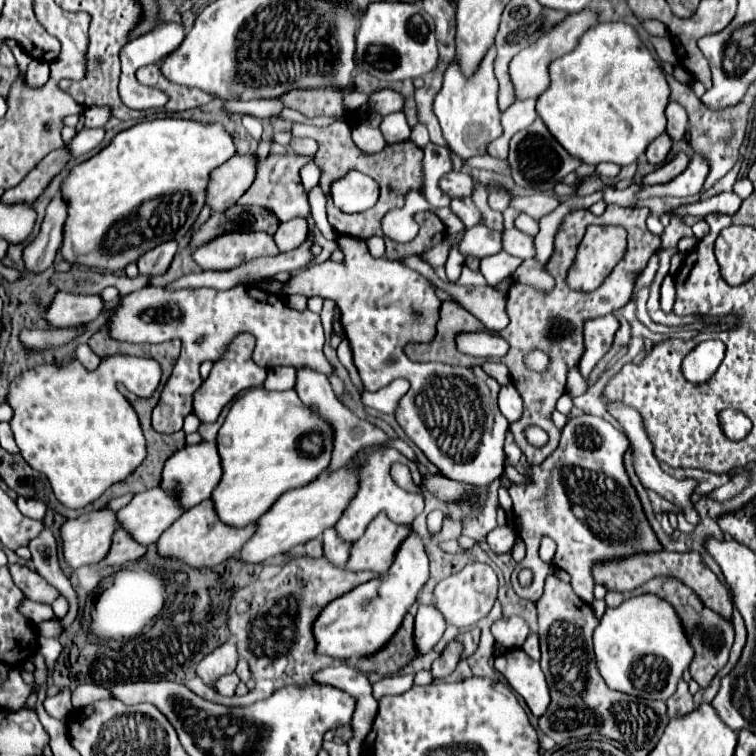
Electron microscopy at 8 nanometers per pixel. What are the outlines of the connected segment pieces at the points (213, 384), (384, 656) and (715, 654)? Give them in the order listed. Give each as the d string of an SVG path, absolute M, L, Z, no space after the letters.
M242 333L238 335L225 354L225 359L219 359L209 377L203 381L203 385L195 391L195 403L193 403L193 413L203 421L203 423L213 423L217 421L221 409L241 391L249 389L249 387L261 387L265 377L267 377L267 371L257 367L251 359L249 359L249 352L255 347L255 338L248 333Z
M407 613L397 633L381 647L377 653L359 657L355 661L355 667L363 673L375 673L375 675L391 675L405 663L409 663L415 657L413 649L413 617Z
M657 577L657 579L651 579L649 583L645 583L643 587L631 591L631 593L613 593L609 591L607 597L605 597L605 603L607 607L617 607L621 605L625 599L633 597L633 595L645 595L645 593L653 593L653 595L659 595L663 599L667 599L669 603L673 603L673 607L677 607L677 613L681 615L681 621L685 623L685 631L695 647L695 659L689 667L691 671L691 677L703 687L707 689L713 681L713 677L727 665L729 661L729 651L731 651L731 645L733 645L733 637L735 637L735 631L733 631L733 625L731 623L725 623L725 619L721 619L721 615L709 611L701 599L687 587L683 585L679 579L673 579L673 577Z

